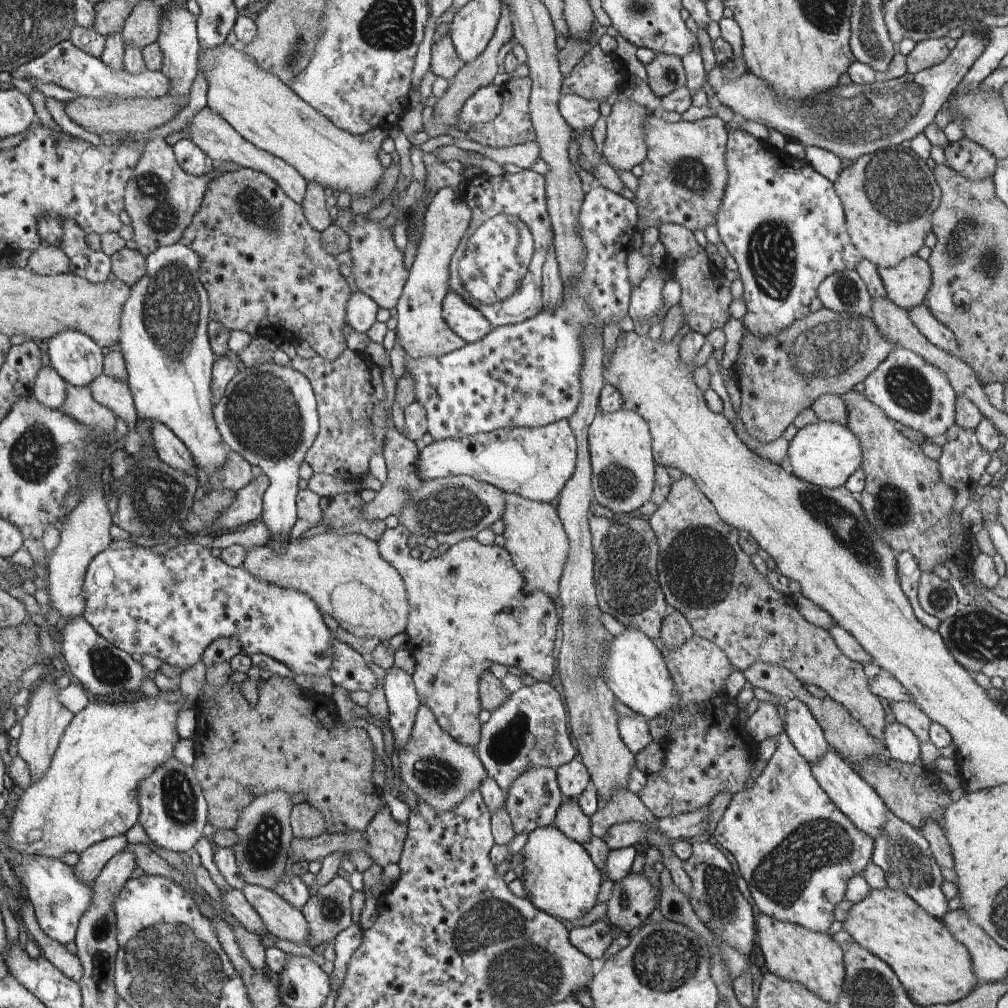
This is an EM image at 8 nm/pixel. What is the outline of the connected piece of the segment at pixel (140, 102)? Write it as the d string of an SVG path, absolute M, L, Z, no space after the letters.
M166 95L164 97L135 99L76 97L63 103L66 116L88 132L98 135L104 132L116 134L128 132L134 136L139 136L172 120L180 110L188 105L188 102L189 96L180 100L180 98Z

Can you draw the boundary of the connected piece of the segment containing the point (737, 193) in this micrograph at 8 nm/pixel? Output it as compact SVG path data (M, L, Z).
M738 128L727 138L726 162L730 180L716 225L741 274L746 304L742 324L752 338L774 338L793 322L811 313L808 306L816 298L818 286L830 274L854 270L863 256L848 234L844 208L833 182L816 172L805 160L795 159L784 150L775 149Z

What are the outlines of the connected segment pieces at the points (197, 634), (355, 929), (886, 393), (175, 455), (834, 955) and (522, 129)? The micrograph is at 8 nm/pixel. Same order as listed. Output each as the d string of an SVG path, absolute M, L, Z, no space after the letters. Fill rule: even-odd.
M179 544L168 549L166 554L156 554L150 546L122 550L108 548L91 562L83 589L87 594L87 609L82 617L108 642L128 654L156 656L162 662L180 668L182 673L201 660L204 649L211 642L226 636L234 636L246 656L266 654L286 664L295 674L328 676L334 664L335 636L324 623L315 599L303 591L262 582L246 568L230 566L200 544Z
M356 922L352 923L346 930L343 930L338 937L335 938L335 943L332 945L335 948L334 970L332 971L332 990L335 998L338 998L338 990L340 984L346 976L346 969L350 958L362 942L363 930Z
M895 347L864 380L865 395L895 422L922 432L927 440L955 425L957 392L948 377L911 350Z
M160 421L152 422L151 431L155 450L165 463L180 472L192 472L194 458L176 433Z
M757 913L755 922L756 942L762 950L767 970L784 980L797 982L824 1002L835 1005L842 994L846 974L842 948L832 940L832 936L812 932L791 922L780 922L762 913Z
M529 76L522 78L505 77L501 80L503 98L500 114L487 123L474 123L467 131L468 139L492 149L506 148L536 141L537 132L531 120L530 100L533 83Z

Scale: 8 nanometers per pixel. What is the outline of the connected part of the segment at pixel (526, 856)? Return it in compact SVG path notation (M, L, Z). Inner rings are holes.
M540 827L529 831L522 859L514 869L525 895L546 914L569 922L590 912L600 894L600 870L588 851L575 839L568 838L559 827Z

